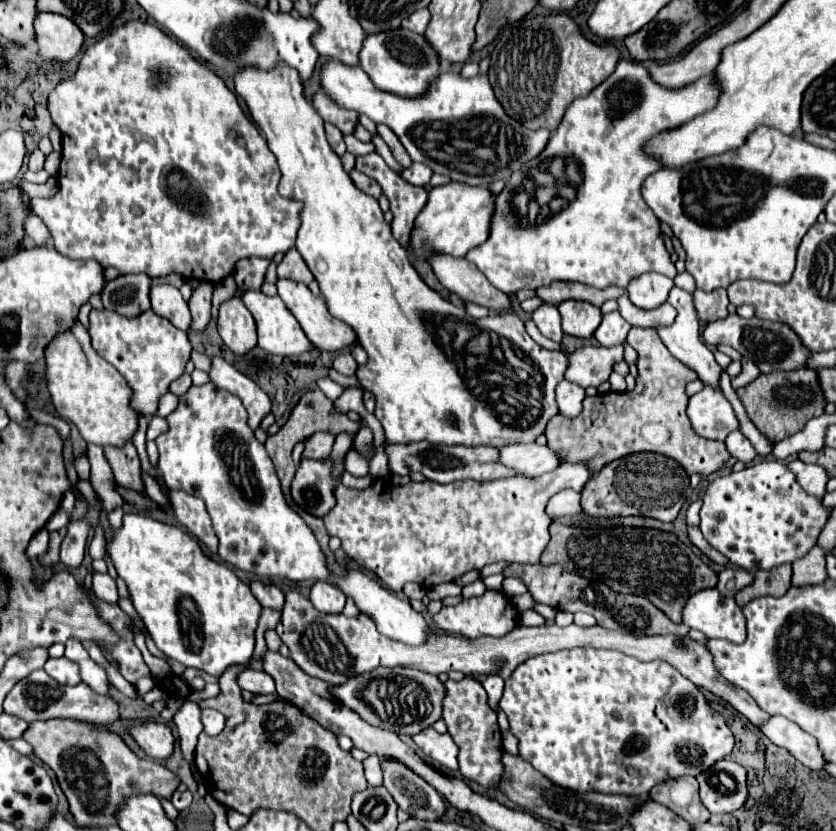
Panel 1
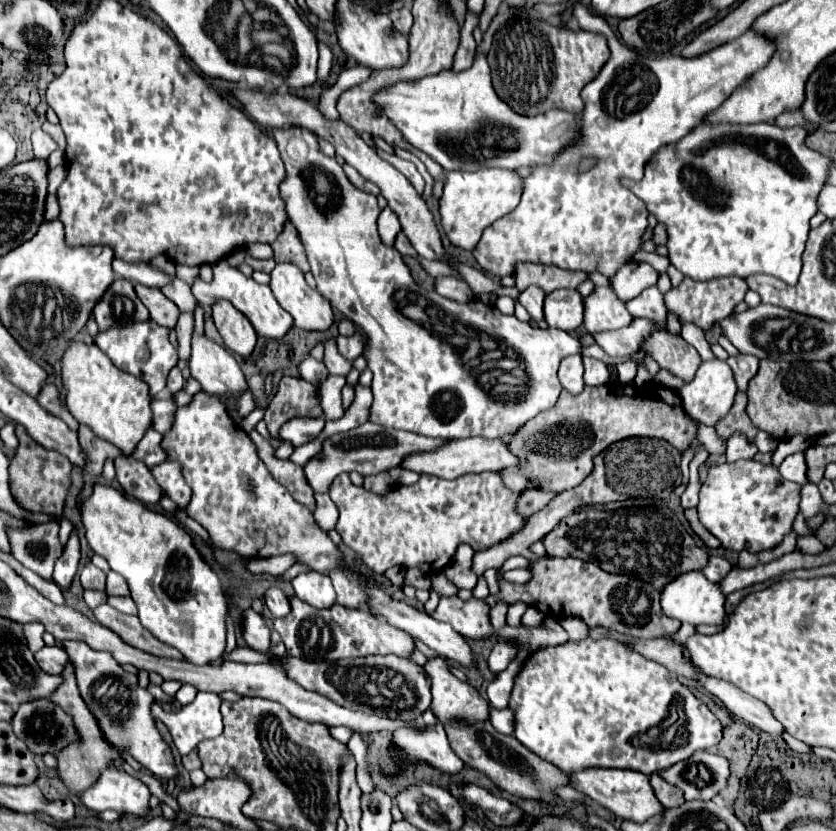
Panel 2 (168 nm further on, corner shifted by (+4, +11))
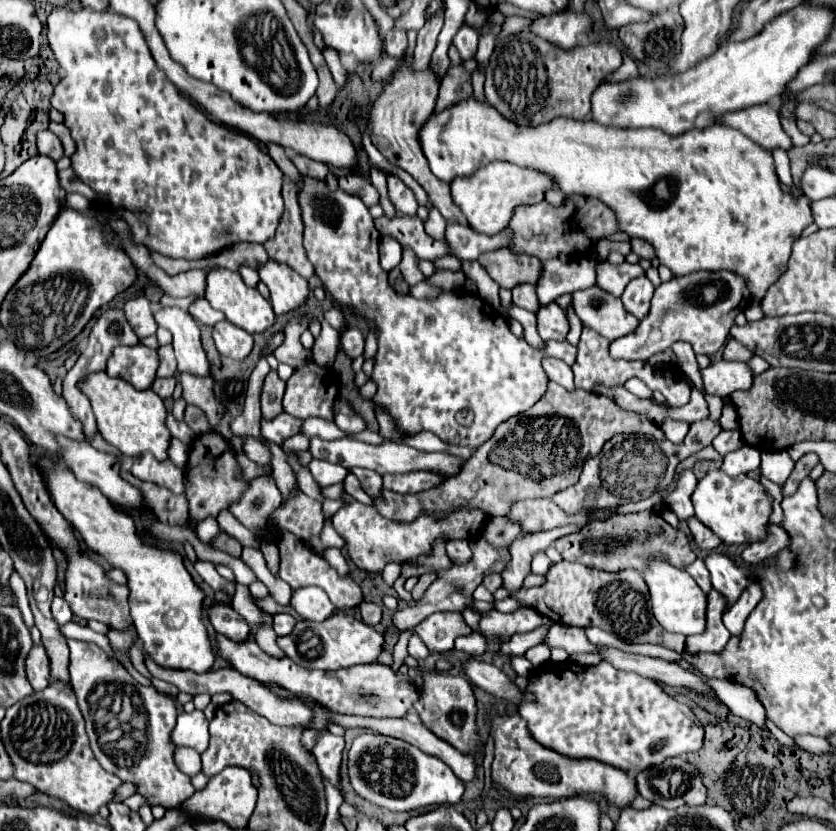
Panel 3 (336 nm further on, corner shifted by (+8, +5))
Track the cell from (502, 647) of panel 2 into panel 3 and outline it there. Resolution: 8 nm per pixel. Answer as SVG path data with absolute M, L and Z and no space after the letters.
M540 626L528 634L514 634L508 644L504 642L500 646L500 654L508 654L508 656L524 656L524 652L536 644L540 644L540 640L546 636L548 626Z

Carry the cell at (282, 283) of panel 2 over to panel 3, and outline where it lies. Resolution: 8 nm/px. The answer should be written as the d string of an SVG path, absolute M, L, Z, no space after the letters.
M268 260L258 268L258 274L270 290L270 304L276 314L298 308L308 296L308 282L286 264Z

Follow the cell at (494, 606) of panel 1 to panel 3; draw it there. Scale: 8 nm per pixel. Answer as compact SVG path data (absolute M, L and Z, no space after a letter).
M436 612L422 620L414 632L422 638L430 652L450 652L454 648L454 640L458 636L468 636L472 628L464 622L460 612Z

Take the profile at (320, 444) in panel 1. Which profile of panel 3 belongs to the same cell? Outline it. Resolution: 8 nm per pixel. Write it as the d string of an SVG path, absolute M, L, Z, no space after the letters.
M280 414L276 416L274 420L266 420L262 418L260 420L260 432L266 440L274 442L274 444L282 444L288 436L294 436L300 432L300 426L302 426L302 420L290 416L290 414Z

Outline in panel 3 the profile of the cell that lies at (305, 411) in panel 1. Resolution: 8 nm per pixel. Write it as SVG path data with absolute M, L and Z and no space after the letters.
M270 370L266 380L264 380L262 392L260 392L260 404L262 404L262 416L264 418L270 420L282 412L284 388L286 388L286 382L278 378L276 370Z

